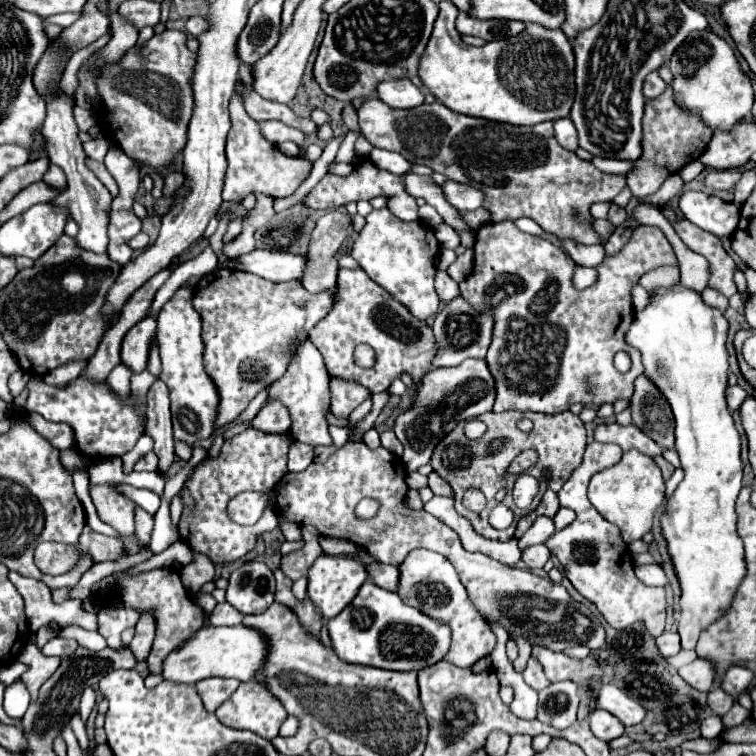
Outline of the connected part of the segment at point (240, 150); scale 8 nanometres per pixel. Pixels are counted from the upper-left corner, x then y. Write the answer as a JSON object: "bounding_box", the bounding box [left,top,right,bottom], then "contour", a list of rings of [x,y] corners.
{"bounding_box":[222,94,312,202],"contour":[[[238,94],[230,100],[230,118],[232,130],[226,140],[226,158],[228,170],[224,178],[222,198],[226,202],[242,202],[248,194],[264,194],[270,198],[286,198],[296,192],[296,188],[308,178],[312,164],[302,158],[290,158],[282,154],[274,144],[270,144],[258,130],[256,122],[244,112],[242,98]]]}

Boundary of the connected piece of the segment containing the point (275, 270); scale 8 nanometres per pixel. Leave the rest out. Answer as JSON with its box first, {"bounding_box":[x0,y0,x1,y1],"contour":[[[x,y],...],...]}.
{"bounding_box":[230,250,308,282],"contour":[[[252,250],[240,258],[230,260],[230,268],[234,268],[236,262],[242,262],[246,272],[258,274],[272,282],[302,280],[308,264],[306,256],[290,254],[282,250]]]}

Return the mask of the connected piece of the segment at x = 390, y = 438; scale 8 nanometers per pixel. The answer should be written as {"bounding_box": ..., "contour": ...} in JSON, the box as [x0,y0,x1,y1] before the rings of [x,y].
{"bounding_box":[380,432,402,456],"contour":[[[382,432],[382,434],[380,434],[380,440],[382,440],[382,446],[384,446],[388,452],[392,452],[392,454],[396,454],[396,456],[402,454],[402,442],[398,442],[398,438],[394,436],[394,432]]]}

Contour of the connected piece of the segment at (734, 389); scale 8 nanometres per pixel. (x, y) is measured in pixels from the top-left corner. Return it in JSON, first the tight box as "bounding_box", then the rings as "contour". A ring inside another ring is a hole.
{"bounding_box":[726,386,746,412],"contour":[[[728,386],[728,390],[726,390],[726,402],[728,402],[728,408],[732,412],[736,412],[740,408],[744,398],[746,398],[744,388],[740,388],[740,386]]]}

